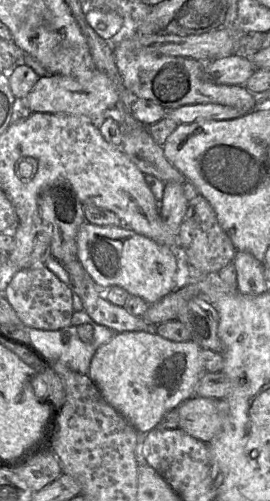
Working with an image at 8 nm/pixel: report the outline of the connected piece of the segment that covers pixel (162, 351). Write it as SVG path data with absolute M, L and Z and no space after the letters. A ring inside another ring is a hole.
M126 331L116 333L101 345L93 355L88 376L96 385L106 402L111 405L140 434L155 429L163 415L178 408L195 395L197 383L205 372L201 359L202 348L194 341L173 342L152 331Z

